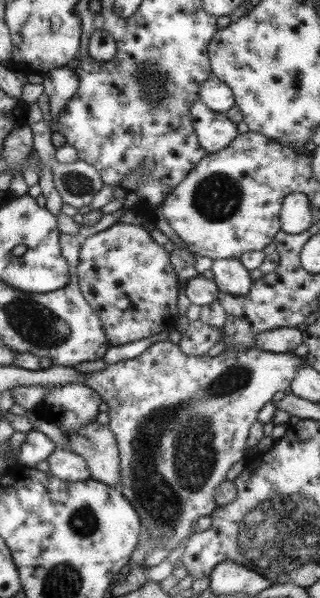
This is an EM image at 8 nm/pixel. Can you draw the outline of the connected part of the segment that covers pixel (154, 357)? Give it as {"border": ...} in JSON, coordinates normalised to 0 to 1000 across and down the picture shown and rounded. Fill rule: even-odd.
{"border":[[[528,569],[488,570],[466,577],[441,592],[413,600],[375,602],[366,607],[334,610],[322,619],[291,624],[253,625],[253,642],[278,647],[291,656],[309,661],[316,671],[334,679],[334,694],[341,706],[331,711],[347,724],[353,724],[369,763],[375,768],[375,811],[378,828],[403,838],[403,844],[416,848],[444,885],[472,893],[481,900],[497,900],[500,908],[488,911],[488,918],[475,918],[472,925],[456,928],[447,945],[478,948],[534,925],[553,910],[572,901],[591,888],[597,873],[634,863],[659,863],[659,858],[678,851],[666,831],[672,814],[700,803],[706,788],[750,768],[766,768],[766,737],[772,737],[778,716],[800,704],[803,691],[822,677],[831,677],[853,666],[856,657],[888,656],[903,651],[909,637],[922,632],[922,619],[934,619],[944,610],[941,589],[891,589],[891,590],[841,590],[806,585],[803,582],[778,582],[766,587],[700,587],[669,597],[644,594],[591,595],[572,594],[559,587],[556,577],[528,572]]]}

